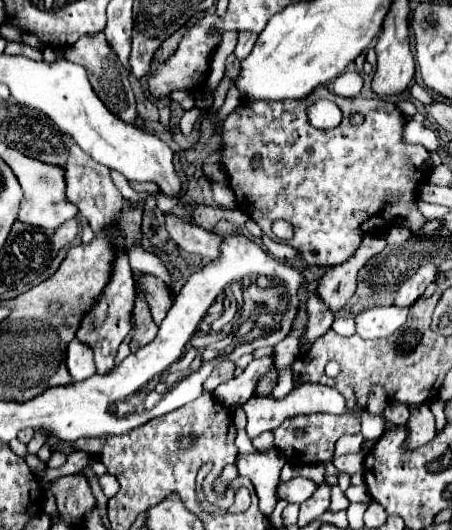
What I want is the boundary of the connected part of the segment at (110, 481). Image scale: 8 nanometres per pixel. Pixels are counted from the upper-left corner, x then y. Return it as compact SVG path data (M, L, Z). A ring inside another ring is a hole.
M103 474L99 478L99 484L101 484L101 488L103 488L103 492L105 492L107 498L111 498L111 496L115 496L119 492L119 482L111 474Z

